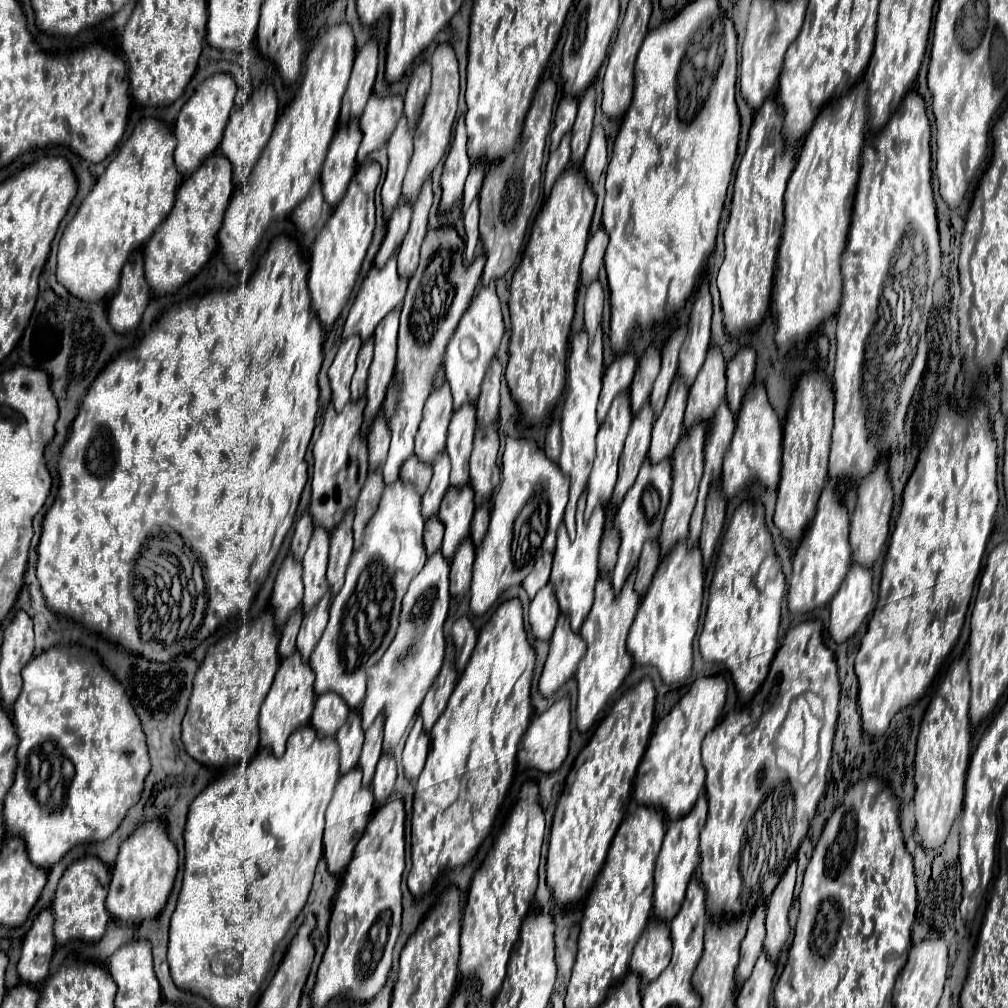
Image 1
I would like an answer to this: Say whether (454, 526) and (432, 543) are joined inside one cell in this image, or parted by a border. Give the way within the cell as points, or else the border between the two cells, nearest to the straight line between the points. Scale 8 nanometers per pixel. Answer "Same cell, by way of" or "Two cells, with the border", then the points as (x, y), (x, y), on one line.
Two cells, with the border (436, 516), (441, 520), (441, 523), (444, 525), (444, 537), (442, 540), (442, 547), (440, 548), (440, 550)

